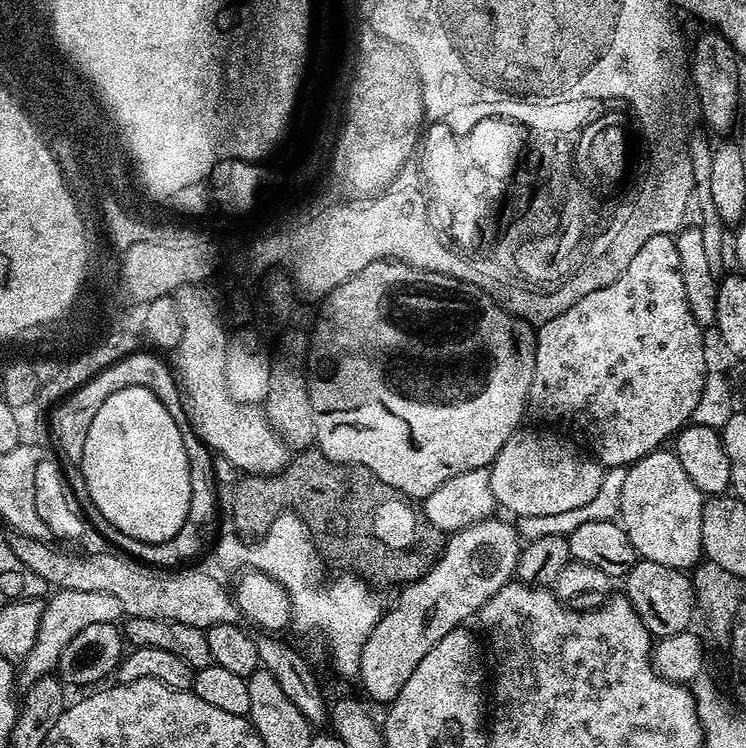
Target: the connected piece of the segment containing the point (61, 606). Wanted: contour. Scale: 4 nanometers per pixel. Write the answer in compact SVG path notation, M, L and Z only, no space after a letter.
M61 588L53 591L51 595L52 601L49 599L44 606L42 622L38 626L38 638L34 642L30 654L22 661L25 680L23 683L28 686L43 676L57 671L62 650L70 642L70 638L74 638L74 634L86 630L86 626L90 626L94 622L116 624L125 615L122 602L118 598L114 598L114 594L102 594L98 590Z

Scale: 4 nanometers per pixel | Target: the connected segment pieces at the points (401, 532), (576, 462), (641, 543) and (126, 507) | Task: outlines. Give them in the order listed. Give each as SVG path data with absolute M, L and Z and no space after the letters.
M304 450L299 454L291 457L290 463L283 472L278 473L276 476L265 476L262 480L251 480L244 484L240 488L239 499L236 499L236 513L241 517L248 512L257 512L258 517L264 518L268 515L269 509L276 508L278 506L288 504L292 502L292 496L302 496L302 508L304 508L304 514L308 516L310 526L312 527L315 539L318 541L318 551L325 561L329 565L332 564L336 570L343 570L348 574L355 574L360 577L361 580L371 582L373 585L381 586L380 584L396 584L395 586L403 586L406 584L413 584L415 580L421 580L434 565L436 561L440 559L440 554L444 550L446 543L445 533L439 532L430 521L424 517L423 511L419 507L416 508L411 499L405 498L396 492L386 482L382 482L378 477L370 470L361 468L359 464L334 464L330 458L323 456L319 450Z
M518 430L506 442L502 450L496 455L489 472L491 474L491 489L497 503L515 517L558 515L578 507L582 507L595 498L602 489L603 467L589 455L585 456L575 446L568 442L567 437L540 434L538 432L524 432Z
M664 451L652 452L628 468L626 482L622 487L618 520L623 524L637 557L650 562L662 562L662 566L692 570L700 564L704 550L702 546L702 506L706 496L698 490L698 486L694 486L694 482L690 482L690 474L682 470L682 462L678 462L675 451Z
M126 386L126 390L118 390L118 394L111 394L102 402L86 434L80 465L84 488L92 499L91 507L100 512L106 522L118 526L122 534L147 544L161 544L182 530L190 510L190 466L186 446L182 442L182 434L178 434L174 418L170 418L166 406L158 402L150 389Z

